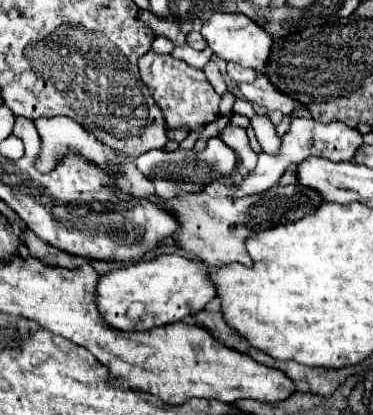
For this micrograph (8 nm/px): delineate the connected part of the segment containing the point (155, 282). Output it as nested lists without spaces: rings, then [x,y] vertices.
[[[163,254],[147,262],[119,266],[103,274],[95,286],[95,304],[101,318],[109,326],[125,332],[147,332],[155,326],[185,320],[201,312],[211,298],[215,298],[215,288],[209,282],[209,268],[205,268],[203,262],[195,264],[177,254]]]

